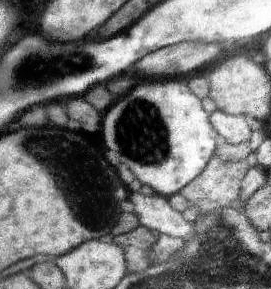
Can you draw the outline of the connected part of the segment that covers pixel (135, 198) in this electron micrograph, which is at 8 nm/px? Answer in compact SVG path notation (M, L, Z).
M132 191L128 202L140 225L150 230L158 230L160 234L188 238L194 232L192 222L184 220L184 216L170 203L170 200L156 192L146 196L140 191Z

